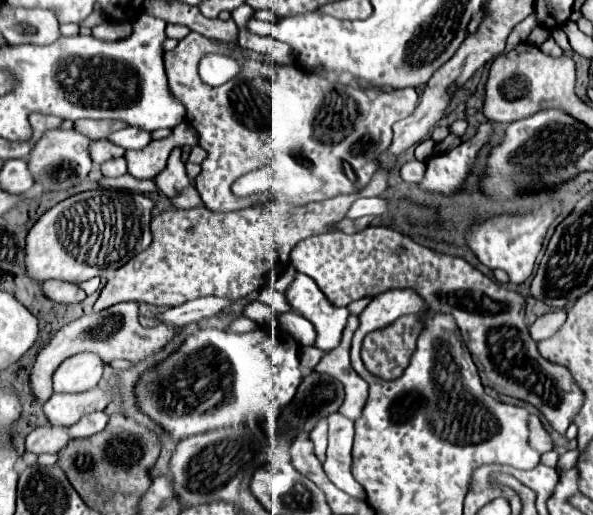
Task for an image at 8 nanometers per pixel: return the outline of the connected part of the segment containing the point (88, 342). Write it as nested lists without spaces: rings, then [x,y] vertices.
[[[121,302],[115,304],[111,308],[105,308],[103,312],[93,312],[87,314],[83,318],[77,318],[73,322],[69,322],[67,326],[63,326],[51,340],[49,344],[37,354],[35,358],[35,366],[29,374],[29,386],[31,386],[31,394],[35,398],[37,404],[45,404],[51,394],[51,376],[57,370],[57,366],[61,364],[61,360],[75,356],[79,352],[95,352],[99,354],[105,362],[115,360],[115,358],[125,358],[131,362],[139,362],[151,354],[155,354],[157,350],[161,350],[175,334],[175,326],[167,326],[167,324],[157,324],[153,328],[143,328],[137,320],[139,314],[139,304],[137,302]]]

